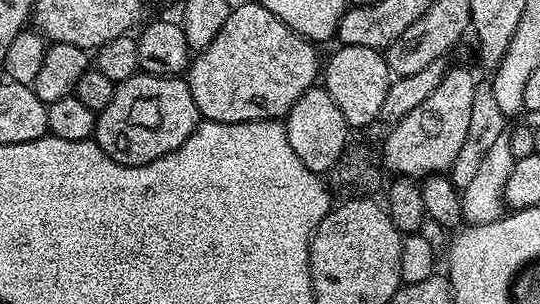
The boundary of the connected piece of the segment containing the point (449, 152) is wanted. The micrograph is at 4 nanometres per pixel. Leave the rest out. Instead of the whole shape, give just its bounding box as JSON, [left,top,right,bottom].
[380,66,476,180]

